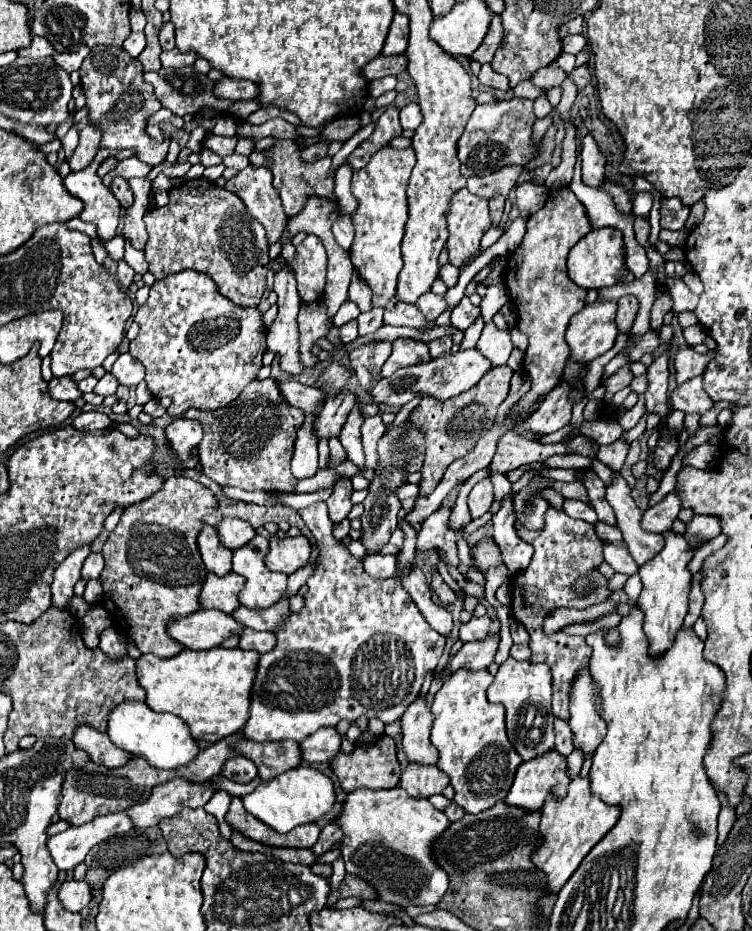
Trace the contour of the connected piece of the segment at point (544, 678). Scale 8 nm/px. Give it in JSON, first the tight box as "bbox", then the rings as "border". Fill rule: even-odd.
{"bbox":[488,656,554,760],"border":[[[512,656],[500,664],[494,682],[488,688],[490,702],[502,702],[506,708],[506,730],[512,746],[524,760],[532,760],[554,748],[554,728],[552,728],[552,676],[550,668],[540,668],[532,662],[518,662]]]}

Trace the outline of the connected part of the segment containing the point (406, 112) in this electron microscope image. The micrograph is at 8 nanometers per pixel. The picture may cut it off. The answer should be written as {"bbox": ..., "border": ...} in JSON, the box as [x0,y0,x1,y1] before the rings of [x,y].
{"bbox":[400,104,422,130],"border":[[[408,104],[400,110],[400,122],[402,122],[402,128],[408,128],[408,130],[416,130],[420,126],[420,120],[422,120],[422,112],[420,112],[420,106],[418,104]]]}

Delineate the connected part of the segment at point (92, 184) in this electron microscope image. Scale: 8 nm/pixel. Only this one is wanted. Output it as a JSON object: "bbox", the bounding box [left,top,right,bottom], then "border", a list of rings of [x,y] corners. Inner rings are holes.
{"bbox":[62,148,134,240],"border":[[[102,148],[98,150],[94,162],[92,162],[90,166],[86,166],[86,168],[80,170],[80,172],[70,172],[68,176],[62,178],[64,188],[66,188],[72,196],[76,196],[76,198],[80,198],[80,200],[84,202],[84,210],[82,210],[80,218],[86,220],[86,222],[94,222],[96,228],[98,228],[98,236],[100,236],[102,240],[114,238],[116,226],[118,226],[120,204],[116,204],[116,198],[114,198],[112,192],[102,184],[102,178],[96,174],[96,170],[98,170],[100,163],[108,157],[113,157],[120,161],[133,155],[134,152],[132,152],[132,150],[106,150],[106,148]]]}

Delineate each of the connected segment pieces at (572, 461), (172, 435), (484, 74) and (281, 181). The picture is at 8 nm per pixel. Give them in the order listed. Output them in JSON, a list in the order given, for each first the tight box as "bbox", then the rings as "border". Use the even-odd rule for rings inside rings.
[{"bbox":[542,454,592,469],"border":[[[578,454],[554,455],[542,461],[547,468],[586,469],[591,468],[592,460]]]},{"bbox":[166,418,204,468],"border":[[[176,418],[172,424],[166,426],[168,442],[170,442],[174,454],[178,454],[178,458],[182,460],[184,468],[194,468],[198,464],[198,460],[190,456],[190,450],[200,444],[202,434],[204,432],[202,432],[198,420]]]},{"bbox":[478,64,510,90],"border":[[[484,64],[484,66],[482,66],[482,70],[480,70],[480,74],[478,74],[478,80],[480,80],[482,84],[490,86],[490,88],[500,88],[500,90],[508,90],[508,88],[510,88],[510,86],[508,86],[508,78],[502,76],[502,74],[498,74],[496,70],[492,70],[490,64]]]},{"bbox":[250,140,334,216],"border":[[[278,140],[270,150],[270,156],[264,156],[264,152],[252,152],[250,162],[254,166],[268,166],[274,174],[274,186],[280,192],[284,210],[288,216],[294,216],[302,210],[306,198],[310,194],[322,196],[322,198],[334,198],[334,170],[330,168],[330,156],[324,156],[316,162],[304,162],[300,158],[300,148],[292,140]]]}]

